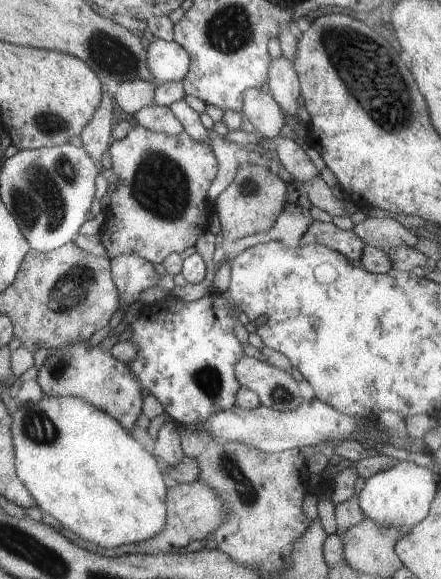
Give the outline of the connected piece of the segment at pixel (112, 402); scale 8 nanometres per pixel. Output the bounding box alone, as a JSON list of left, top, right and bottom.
[37,341,144,433]

